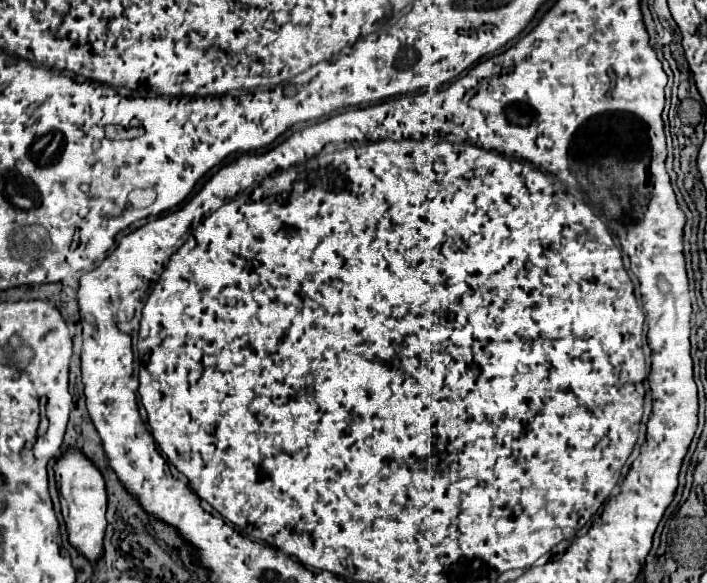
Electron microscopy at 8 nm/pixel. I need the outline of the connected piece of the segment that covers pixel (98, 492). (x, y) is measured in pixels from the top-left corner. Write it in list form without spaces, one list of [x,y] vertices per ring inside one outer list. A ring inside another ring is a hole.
[[[78,450],[62,454],[62,458],[54,466],[58,478],[58,494],[62,502],[62,516],[68,530],[70,544],[84,556],[88,562],[98,562],[104,554],[104,532],[106,532],[106,490],[104,480],[98,468],[90,464]]]

